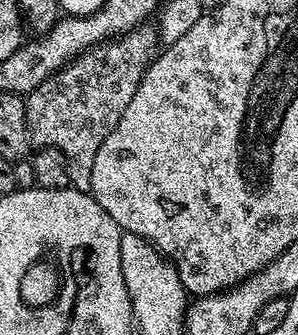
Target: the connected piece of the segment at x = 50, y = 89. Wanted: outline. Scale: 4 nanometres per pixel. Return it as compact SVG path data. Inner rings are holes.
M146 21L126 35L119 35L107 43L100 43L98 47L87 49L50 79L43 81L43 85L39 85L30 95L24 96L30 144L37 149L54 147L62 151L71 161L71 183L78 191L91 192L91 168L95 166L95 153L99 153L99 145L103 145L107 133L119 125L123 109L127 109L131 97L135 97L135 89L139 89L141 79L158 50L159 31L151 24Z

